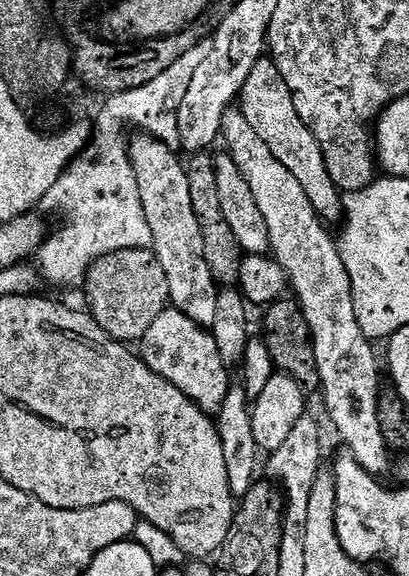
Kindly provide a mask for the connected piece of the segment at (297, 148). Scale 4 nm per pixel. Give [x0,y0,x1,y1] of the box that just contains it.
[239,59,343,222]

